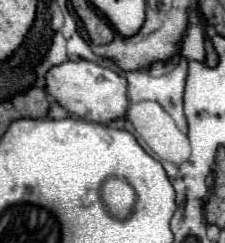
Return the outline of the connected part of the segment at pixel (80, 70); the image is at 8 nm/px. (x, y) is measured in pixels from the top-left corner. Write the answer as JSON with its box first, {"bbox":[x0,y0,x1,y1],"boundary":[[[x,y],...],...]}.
{"bbox":[46,61,128,123],"boundary":[[[66,61],[62,65],[56,65],[46,75],[46,91],[70,113],[86,121],[94,123],[110,123],[114,119],[120,119],[128,111],[128,95],[126,95],[128,83],[122,75],[104,69],[92,61]]]}

